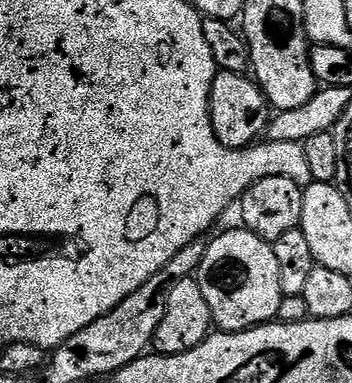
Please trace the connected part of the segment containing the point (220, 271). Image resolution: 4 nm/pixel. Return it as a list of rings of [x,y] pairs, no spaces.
[[[237,227],[229,233],[218,234],[213,241],[209,240],[207,247],[206,255],[194,276],[202,287],[202,295],[206,295],[206,303],[210,303],[215,328],[225,333],[240,333],[243,329],[253,329],[255,325],[267,325],[277,320],[278,307],[284,296],[278,283],[278,259],[274,259],[271,244],[249,229]]]

